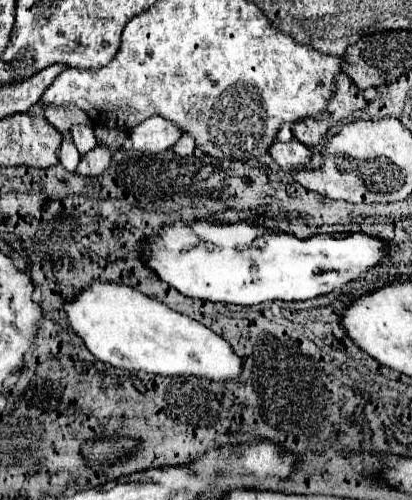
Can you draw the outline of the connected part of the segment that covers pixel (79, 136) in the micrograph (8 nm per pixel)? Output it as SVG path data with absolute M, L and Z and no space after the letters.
M74 125L70 129L70 133L74 137L74 145L76 145L80 155L88 153L90 149L94 149L94 145L98 145L98 141L94 137L94 127L92 125Z

